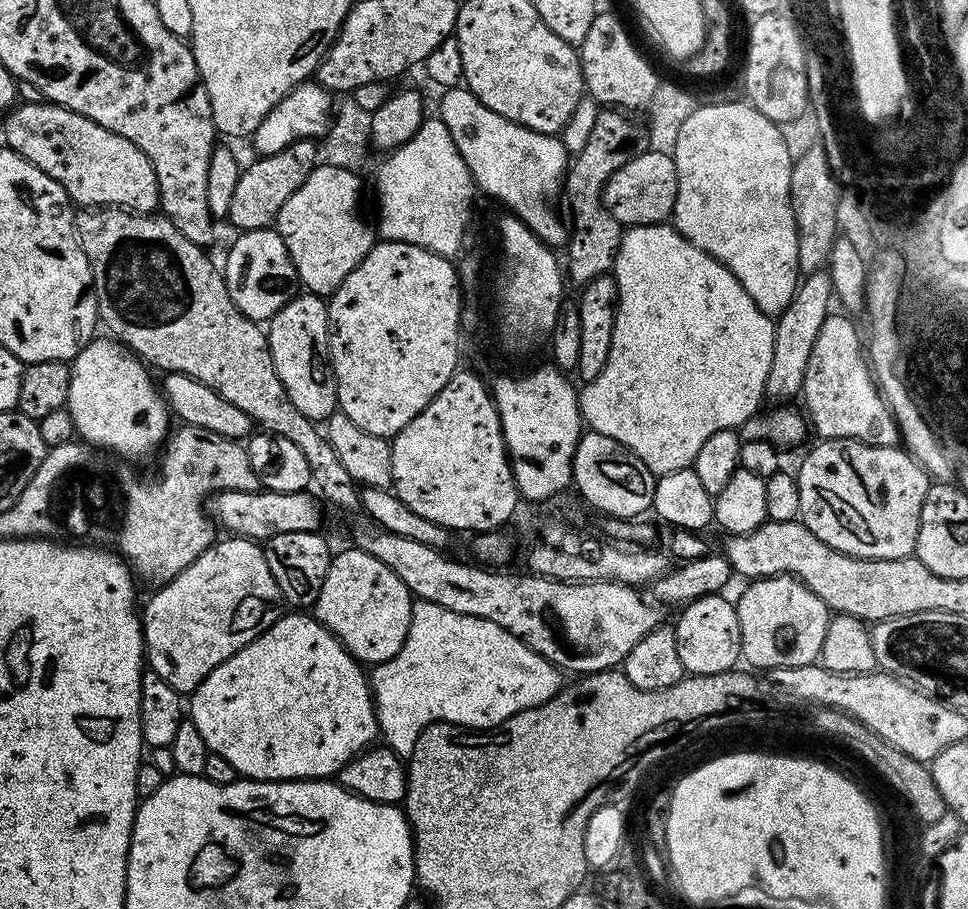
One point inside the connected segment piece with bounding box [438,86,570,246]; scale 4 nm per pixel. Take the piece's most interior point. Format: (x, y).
(526, 170)

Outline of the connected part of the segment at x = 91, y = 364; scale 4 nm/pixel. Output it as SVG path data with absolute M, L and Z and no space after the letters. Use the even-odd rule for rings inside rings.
M101 338L93 339L92 343L84 347L84 349L77 354L76 359L71 361L70 367L72 369L72 377L70 378L70 390L68 391L67 410L74 418L74 426L76 427L76 436L79 437L83 443L97 449L104 450L109 448L112 452L117 452L117 457L132 458L128 456L144 456L147 452L152 452L161 447L165 443L166 437L169 435L170 427L168 428L168 416L170 420L170 409L168 401L164 399L164 393L154 381L148 377L149 369L146 367L143 360L139 356L133 354L129 349L125 348L123 344L117 342L115 339L107 338L108 340L100 340Z

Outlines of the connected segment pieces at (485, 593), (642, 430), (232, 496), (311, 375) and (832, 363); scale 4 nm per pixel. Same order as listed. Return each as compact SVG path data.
M372 519L360 522L352 528L353 545L358 546L366 554L378 558L407 586L417 600L434 602L434 606L442 606L446 610L454 610L454 614L466 614L474 618L486 618L498 626L502 626L510 634L519 638L527 648L534 650L542 658L546 658L565 673L587 674L589 672L607 672L623 665L626 654L646 638L662 623L661 609L655 603L647 604L639 596L637 589L631 584L619 584L617 580L586 580L573 582L570 580L552 580L548 576L515 576L508 570L489 570L475 563L463 564L460 560L451 560L448 554L437 551L413 538L391 533Z
M671 223L638 224L629 227L621 235L620 249L614 265L616 282L616 317L614 318L614 338L610 338L610 358L606 358L606 367L598 378L587 381L579 389L580 414L591 431L606 434L606 438L614 438L625 450L635 454L636 459L646 462L646 466L656 477L674 474L683 468L691 468L694 458L698 458L698 450L702 450L706 438L710 434L718 434L718 430L727 428L739 429L747 420L761 411L760 400L765 399L764 387L766 374L770 374L770 362L774 362L774 334L776 326L773 317L767 316L746 294L742 282L734 278L734 274L722 262L718 262L710 254L706 254L698 246L694 246L677 232Z
M232 490L227 492L217 492L207 501L206 508L213 521L225 533L236 538L251 538L257 542L269 540L274 534L286 534L287 532L320 532L320 504L321 501L315 495L311 496L311 491L302 492L269 492L261 490L258 492L242 492Z
M297 294L293 296L278 314L267 321L266 331L270 354L274 358L274 370L278 378L282 378L282 386L286 386L286 394L290 394L290 402L306 414L313 422L327 421L330 413L337 411L336 379L332 369L332 355L328 352L328 305L325 297L315 294Z
M829 314L818 330L810 362L806 362L806 378L802 393L803 411L817 437L825 440L871 441L872 416L885 415L884 397L870 367L865 345L860 344L856 328L844 316Z

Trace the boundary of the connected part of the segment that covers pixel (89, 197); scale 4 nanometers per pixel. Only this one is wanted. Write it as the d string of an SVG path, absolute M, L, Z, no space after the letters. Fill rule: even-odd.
M17 103L3 117L4 140L22 158L34 162L38 170L50 174L66 190L68 199L81 209L126 208L130 212L152 214L159 209L160 191L154 166L134 142L98 126L90 118L57 104Z

